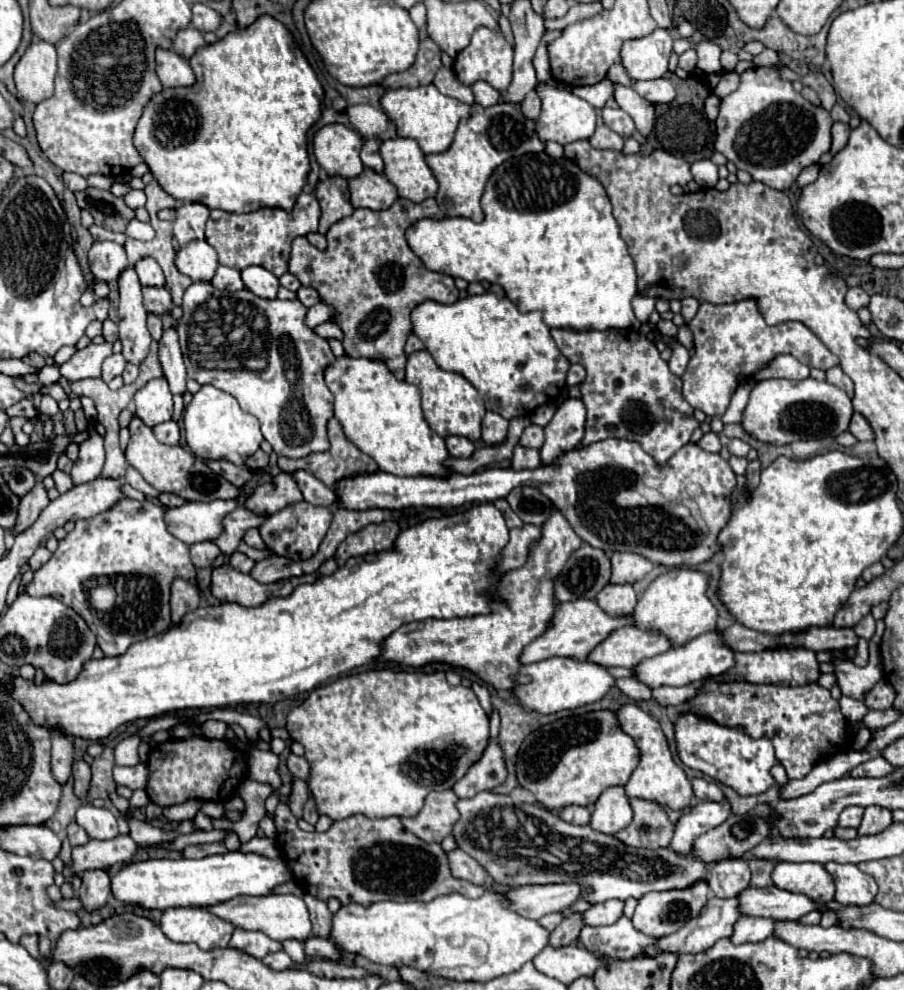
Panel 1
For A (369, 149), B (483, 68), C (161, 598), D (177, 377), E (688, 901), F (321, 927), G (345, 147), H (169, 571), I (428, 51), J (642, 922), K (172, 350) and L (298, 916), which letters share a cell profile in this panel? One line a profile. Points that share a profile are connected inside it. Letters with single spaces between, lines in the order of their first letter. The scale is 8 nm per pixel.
A
B
C H
D K
E J
F
G
I
L

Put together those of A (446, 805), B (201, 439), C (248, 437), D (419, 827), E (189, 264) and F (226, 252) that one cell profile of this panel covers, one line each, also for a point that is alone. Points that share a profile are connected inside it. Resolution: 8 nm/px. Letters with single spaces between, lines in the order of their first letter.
A D
B C
E
F

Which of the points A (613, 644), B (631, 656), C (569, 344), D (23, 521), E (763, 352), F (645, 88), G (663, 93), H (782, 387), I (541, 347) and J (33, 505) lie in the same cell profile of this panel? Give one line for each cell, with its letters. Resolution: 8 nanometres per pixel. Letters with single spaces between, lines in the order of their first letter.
A B
C
D J
E
F G
H
I

